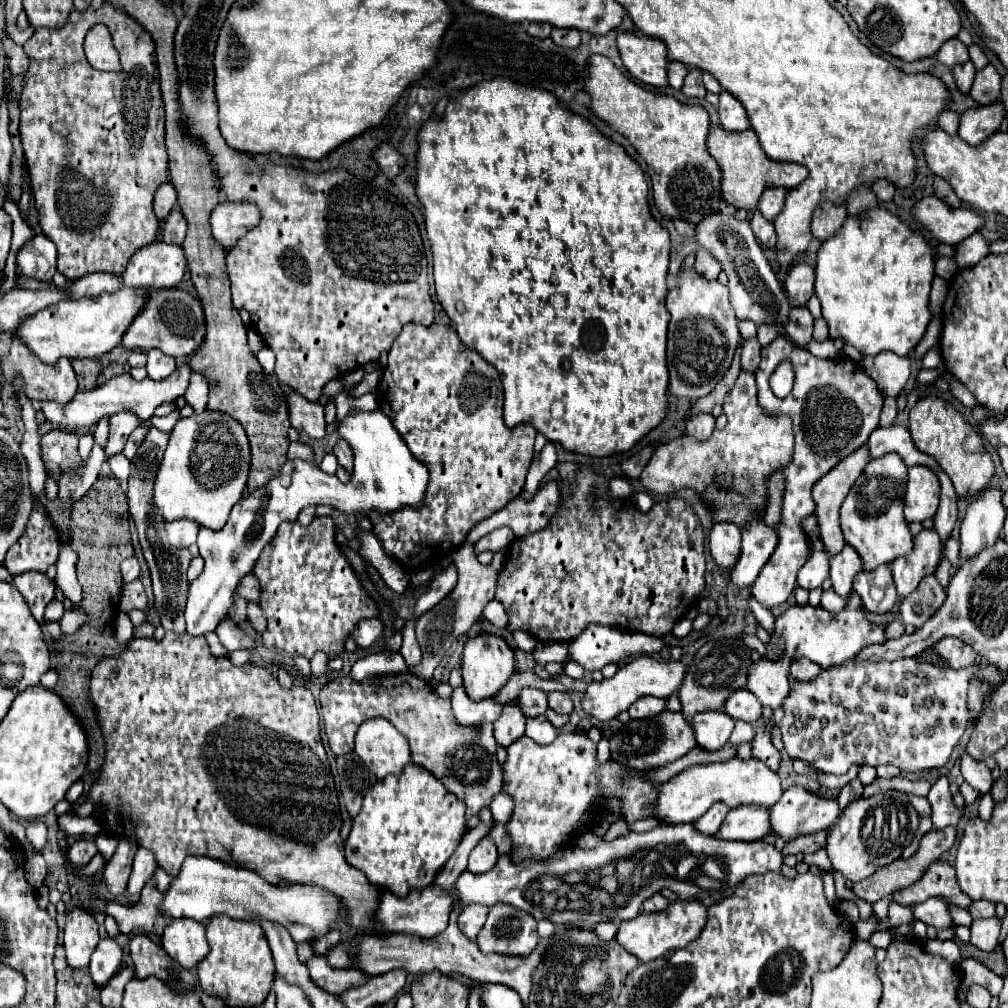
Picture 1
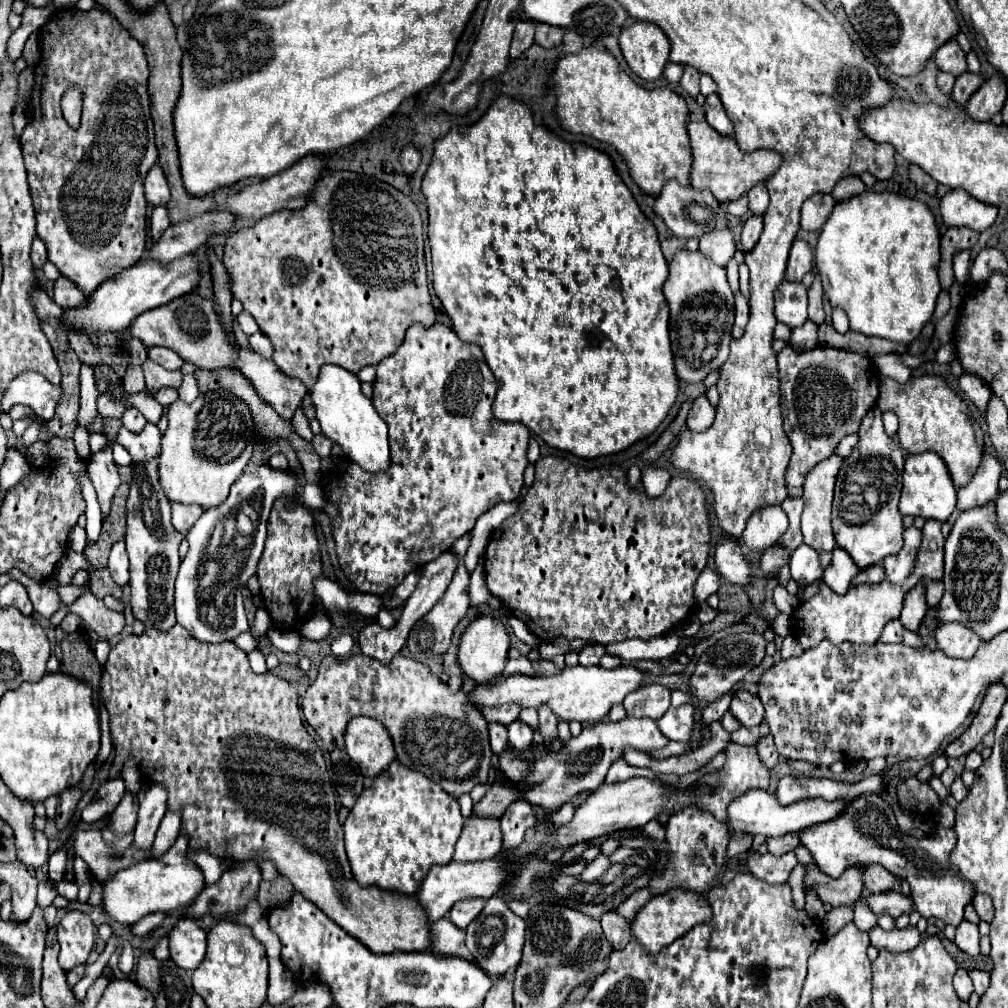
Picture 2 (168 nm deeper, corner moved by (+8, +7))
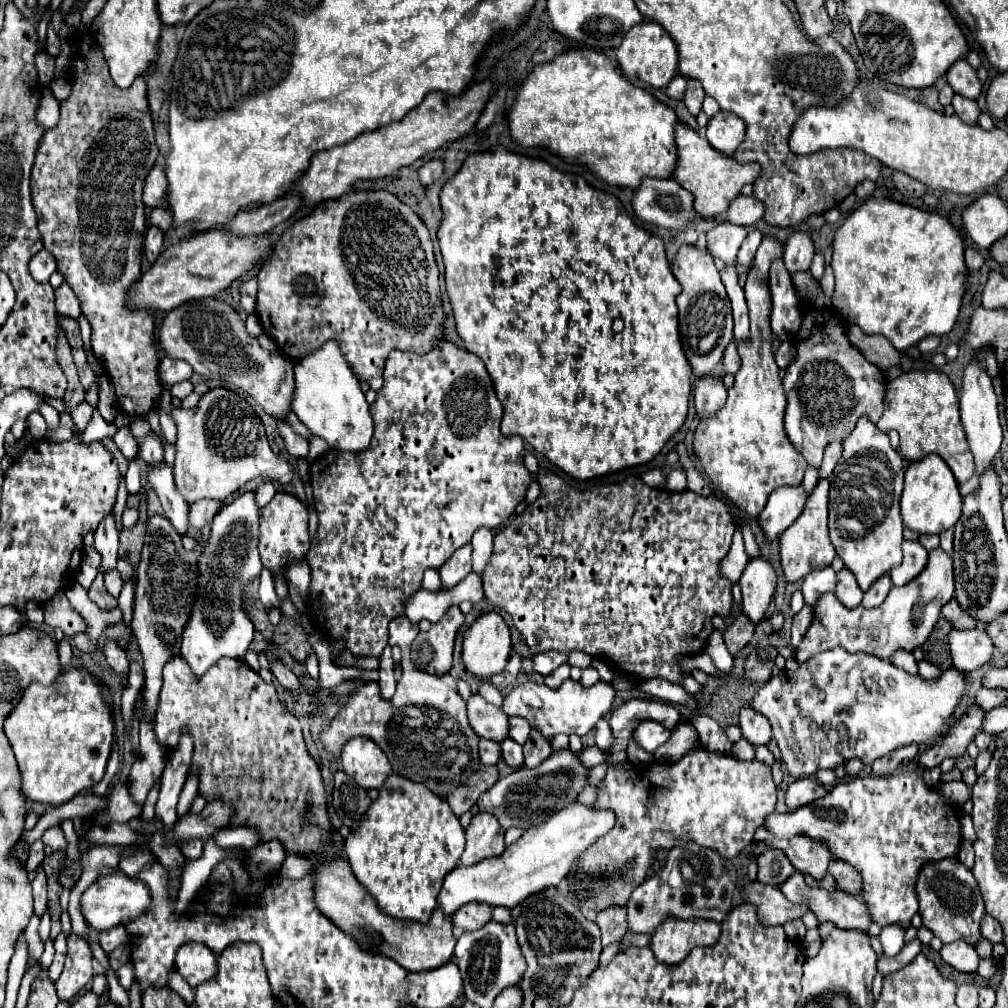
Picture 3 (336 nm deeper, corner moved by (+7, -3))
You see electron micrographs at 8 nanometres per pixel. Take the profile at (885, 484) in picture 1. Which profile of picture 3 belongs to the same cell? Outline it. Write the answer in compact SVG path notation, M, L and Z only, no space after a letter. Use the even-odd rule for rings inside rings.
M859 418L855 430L843 440L843 462L833 472L831 492L829 492L829 536L837 550L837 556L849 568L861 590L865 592L879 576L887 574L893 566L901 564L901 542L903 542L903 520L899 512L899 498L903 490L903 460L891 448L889 436L881 432L869 418ZM865 490L875 490L875 500L871 500Z

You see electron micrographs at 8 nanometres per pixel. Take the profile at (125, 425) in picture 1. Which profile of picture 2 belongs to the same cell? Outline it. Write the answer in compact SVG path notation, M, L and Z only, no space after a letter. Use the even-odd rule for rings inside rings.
M110 442L110 448L92 454L88 470L92 470L92 472L88 472L88 476L96 488L100 510L102 510L102 520L104 520L110 514L112 498L120 486L118 468L116 468L114 458L112 458L112 442Z

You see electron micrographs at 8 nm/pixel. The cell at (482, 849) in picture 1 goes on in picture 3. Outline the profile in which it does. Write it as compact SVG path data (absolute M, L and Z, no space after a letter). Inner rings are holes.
M479 812L477 816L473 816L471 824L465 828L467 844L465 844L465 852L461 856L461 864L471 866L475 862L501 854L501 850L505 850L503 832L505 830L501 830L501 826L499 826L497 818L493 818L493 814Z

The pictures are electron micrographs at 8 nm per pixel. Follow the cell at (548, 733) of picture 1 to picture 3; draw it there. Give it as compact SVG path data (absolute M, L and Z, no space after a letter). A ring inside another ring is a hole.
M505 738L505 740L501 742L501 756L503 756L503 760L505 760L509 766L513 766L513 768L523 766L523 746L517 744L517 742L511 740L511 738Z

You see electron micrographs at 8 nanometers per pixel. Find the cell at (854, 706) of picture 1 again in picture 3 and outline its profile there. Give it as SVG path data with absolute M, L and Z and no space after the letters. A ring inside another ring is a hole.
M831 648L809 658L795 672L781 670L777 676L767 680L755 692L751 708L767 716L773 726L773 738L781 750L781 762L793 778L801 778L813 776L821 768L837 768L855 758L865 766L871 766L877 758L901 746L935 744L937 738L951 728L953 714L961 704L967 684L967 676L957 668L947 668L939 678L925 680L921 674L909 674L897 668L891 660L865 652L849 654L843 648Z

